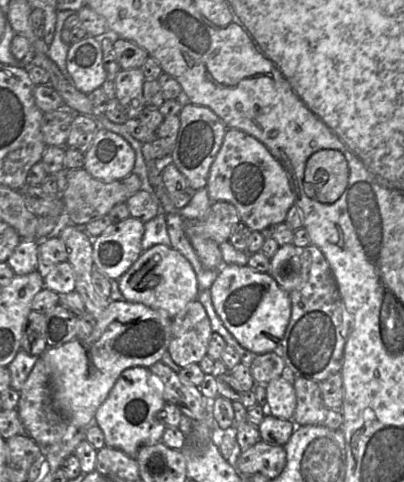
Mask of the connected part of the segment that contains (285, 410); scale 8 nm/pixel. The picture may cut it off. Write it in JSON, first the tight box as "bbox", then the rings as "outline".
{"bbox":[266,374,296,420],"outline":[[[283,374],[266,384],[266,414],[285,420],[293,420],[296,408],[293,378],[295,377]]]}

